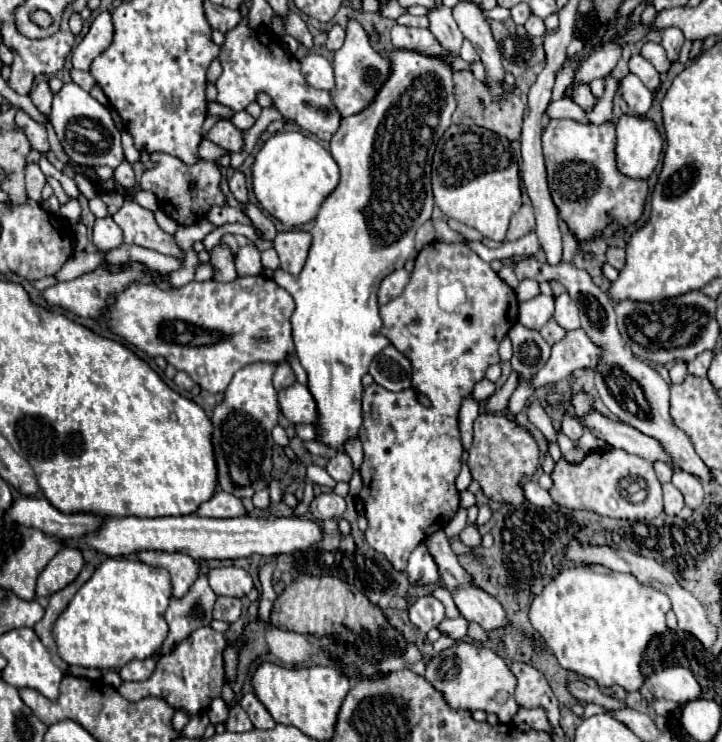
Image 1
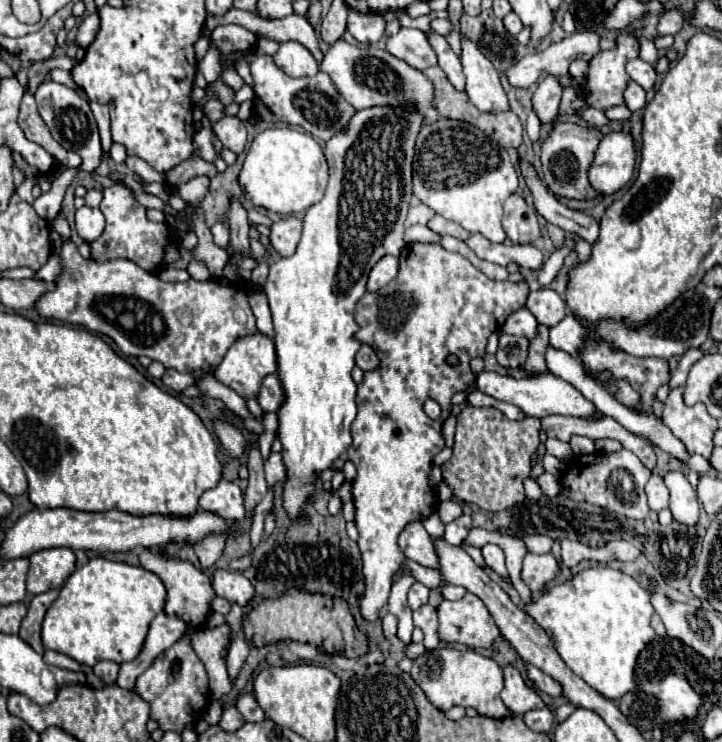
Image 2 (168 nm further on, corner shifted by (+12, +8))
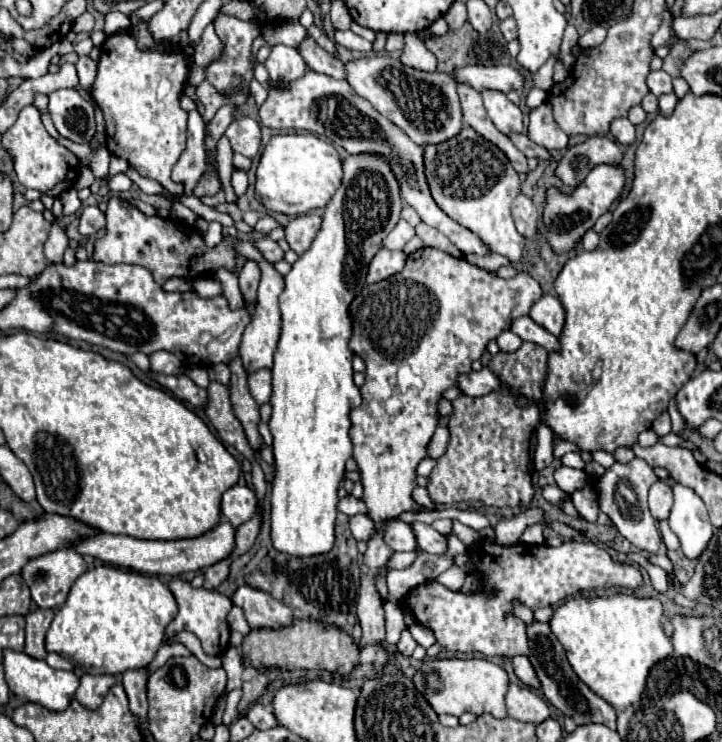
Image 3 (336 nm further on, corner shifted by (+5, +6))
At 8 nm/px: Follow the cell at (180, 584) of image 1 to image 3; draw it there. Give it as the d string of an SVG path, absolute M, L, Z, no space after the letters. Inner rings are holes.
M173 580L169 584L177 604L179 604L179 612L177 616L173 618L173 622L167 626L165 630L165 642L167 644L175 644L175 634L177 632L193 632L199 640L201 640L201 646L203 646L203 652L205 654L211 654L211 656L223 656L225 650L229 648L229 626L227 626L227 614L233 606L233 602L219 594L219 592L207 592L205 588L193 588L189 582L183 582L183 580Z

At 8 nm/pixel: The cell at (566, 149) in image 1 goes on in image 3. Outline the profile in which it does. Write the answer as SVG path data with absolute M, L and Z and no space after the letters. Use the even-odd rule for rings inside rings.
M591 136L581 144L569 146L559 160L557 176L563 180L563 184L575 188L583 182L583 178L599 164L621 164L623 154L615 140L607 136Z

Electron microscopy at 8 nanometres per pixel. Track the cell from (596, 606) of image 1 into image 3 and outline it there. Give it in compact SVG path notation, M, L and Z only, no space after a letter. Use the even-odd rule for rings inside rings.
M615 594L611 598L593 600L573 598L555 610L549 624L563 644L575 674L595 690L599 698L609 702L617 712L623 712L641 700L653 664L673 654L673 644L665 636L661 620L663 608L657 598Z

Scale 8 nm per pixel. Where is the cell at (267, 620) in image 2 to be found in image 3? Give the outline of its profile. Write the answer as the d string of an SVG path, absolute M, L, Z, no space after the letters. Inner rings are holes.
M295 620L293 626L281 628L281 630L251 630L241 646L241 658L243 666L253 666L257 670L271 670L271 668L283 668L283 670L327 670L337 672L341 676L349 676L351 670L359 664L359 646L353 638L343 634L341 630L321 624L321 622L307 622L307 620Z

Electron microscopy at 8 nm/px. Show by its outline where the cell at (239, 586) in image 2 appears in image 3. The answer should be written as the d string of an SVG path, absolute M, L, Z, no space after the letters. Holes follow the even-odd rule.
M241 586L233 596L233 604L245 612L245 618L253 630L279 630L283 626L291 626L295 620L295 612L289 606L283 606L283 602L271 598L271 594L251 586Z

